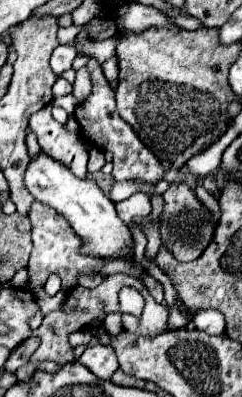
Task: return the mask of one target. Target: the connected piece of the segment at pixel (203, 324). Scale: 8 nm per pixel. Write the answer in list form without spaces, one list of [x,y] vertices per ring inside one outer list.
[[[203,309],[193,317],[197,329],[209,335],[223,335],[225,333],[225,319],[217,309]]]

